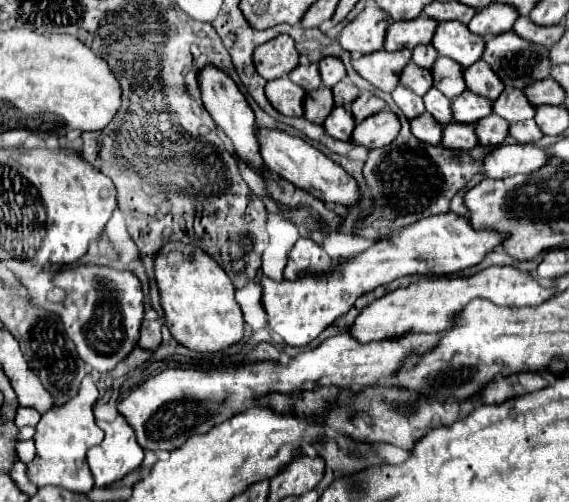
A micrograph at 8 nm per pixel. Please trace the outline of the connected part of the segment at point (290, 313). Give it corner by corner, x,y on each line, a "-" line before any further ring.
457,213
425,217
403,231
381,239
365,253
343,263
341,271
329,271
325,277
301,277
299,281
271,281
261,279
263,305
267,311
269,327
291,347
309,345
327,325
339,315
347,313
355,299
363,293
385,285
403,275
451,275
479,265
487,253
507,241
507,233
493,229
473,229
467,217

